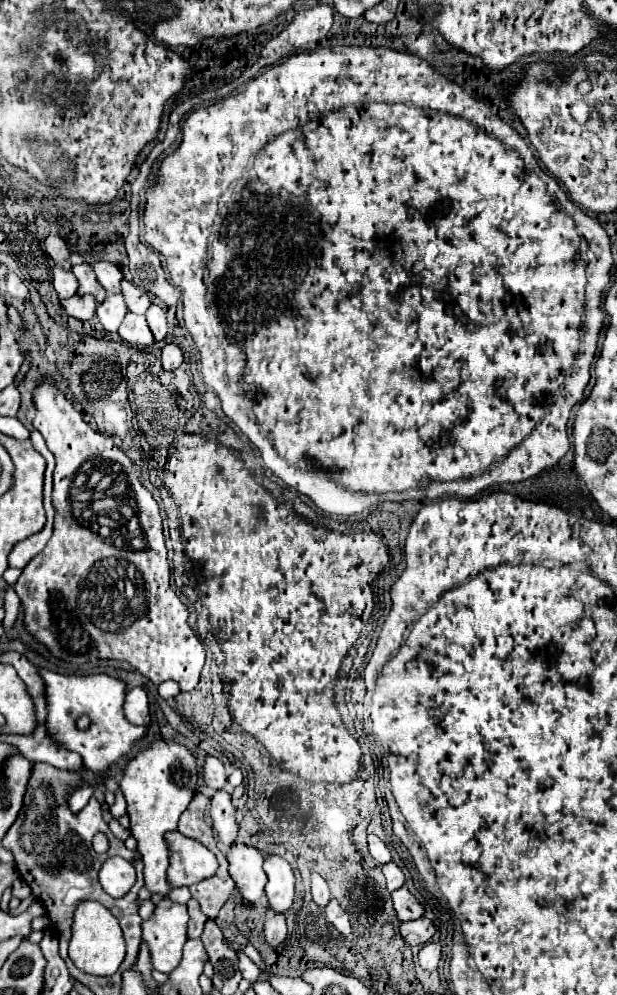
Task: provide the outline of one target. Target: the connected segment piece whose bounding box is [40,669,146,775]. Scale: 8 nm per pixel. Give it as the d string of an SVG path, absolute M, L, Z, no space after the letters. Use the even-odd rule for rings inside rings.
M40 669L46 691L48 691L48 721L46 727L56 741L66 745L68 749L80 753L84 757L84 765L90 771L100 775L116 763L120 757L130 755L134 743L146 735L146 727L132 725L122 715L122 701L124 701L124 683L120 679L108 675L92 675L92 677L74 677L74 675L58 675L48 669ZM88 715L90 727L80 731L76 721Z

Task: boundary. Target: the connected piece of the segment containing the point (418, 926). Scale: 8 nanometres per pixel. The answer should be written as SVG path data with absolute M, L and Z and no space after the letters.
M422 917L422 919L416 919L416 921L406 921L406 923L400 925L400 935L412 947L428 943L434 933L436 933L434 923L428 917Z

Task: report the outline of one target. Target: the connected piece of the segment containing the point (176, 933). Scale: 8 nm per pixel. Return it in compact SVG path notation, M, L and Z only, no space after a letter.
M164 897L156 903L150 919L142 921L142 941L150 949L150 959L156 971L170 973L182 961L182 947L186 943L186 905Z

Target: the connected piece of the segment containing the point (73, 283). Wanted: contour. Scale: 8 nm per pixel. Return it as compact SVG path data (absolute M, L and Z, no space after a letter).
M62 267L54 269L52 285L54 285L54 289L56 289L56 293L58 293L60 299L68 299L68 297L76 295L76 291L78 291L78 281L76 281L74 273L64 271Z

